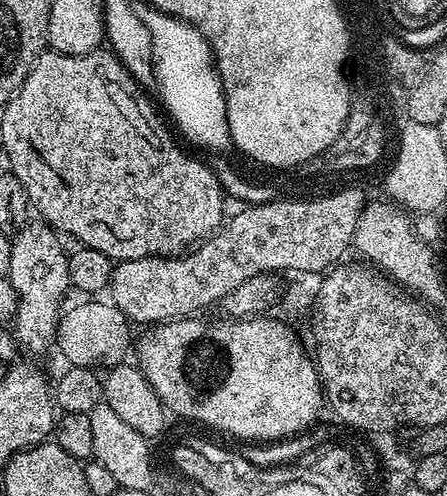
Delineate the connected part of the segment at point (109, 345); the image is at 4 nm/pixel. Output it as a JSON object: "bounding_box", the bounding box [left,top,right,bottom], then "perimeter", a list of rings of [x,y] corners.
{"bounding_box":[55,299,132,368],"perimeter":[[[90,299],[88,303],[82,303],[74,306],[70,313],[63,314],[59,318],[58,330],[55,333],[55,344],[58,345],[61,353],[67,360],[66,363],[71,366],[84,366],[86,368],[97,368],[98,365],[104,365],[103,368],[110,368],[114,365],[119,365],[123,362],[127,356],[128,347],[132,345],[132,337],[130,341],[130,329],[132,329],[131,322],[123,315],[121,311],[113,302],[104,301],[104,303],[98,301],[100,299]]]}

